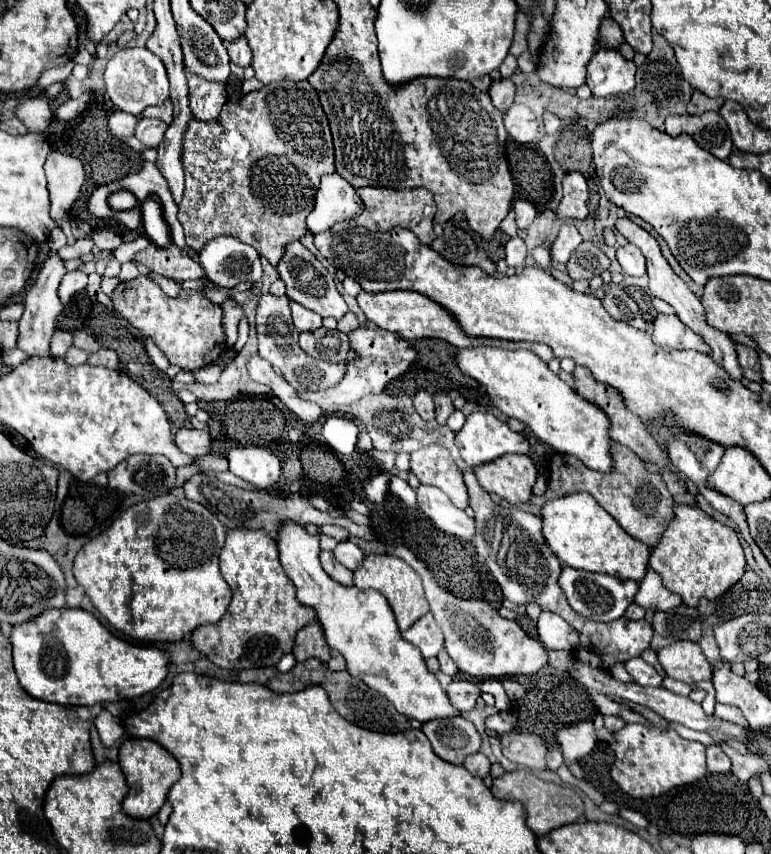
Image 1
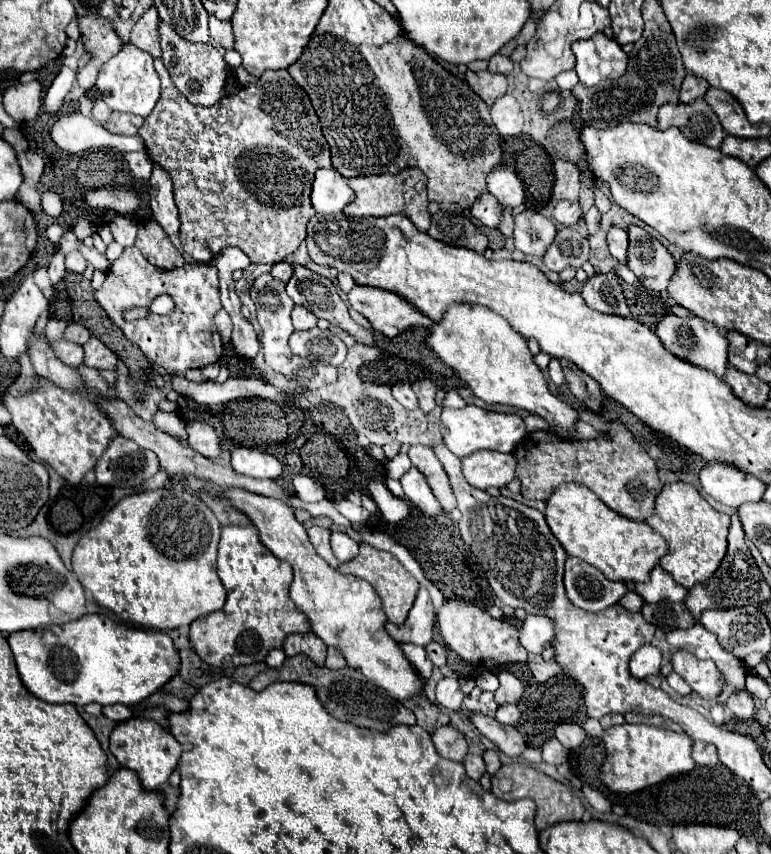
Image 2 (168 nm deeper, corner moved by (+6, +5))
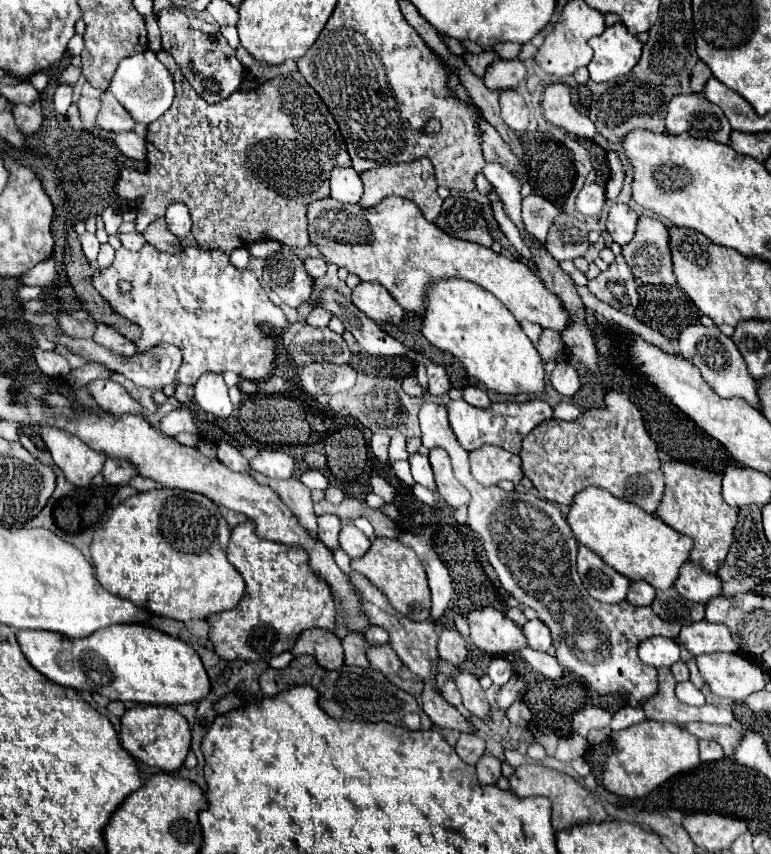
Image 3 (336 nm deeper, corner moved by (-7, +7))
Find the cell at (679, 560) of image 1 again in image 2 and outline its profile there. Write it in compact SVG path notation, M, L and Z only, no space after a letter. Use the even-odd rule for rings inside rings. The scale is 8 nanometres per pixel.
M667 484L657 496L655 514L647 520L647 524L659 532L669 546L667 554L659 560L659 566L687 590L695 584L707 582L727 554L729 516L713 510L691 484Z

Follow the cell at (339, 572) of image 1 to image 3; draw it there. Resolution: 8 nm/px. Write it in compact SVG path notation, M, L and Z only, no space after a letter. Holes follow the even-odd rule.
M334 514L318 516L318 538L328 548L338 548L338 532L340 532L340 518Z

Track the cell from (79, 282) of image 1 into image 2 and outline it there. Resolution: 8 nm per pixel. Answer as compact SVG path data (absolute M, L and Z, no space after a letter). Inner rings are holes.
M71 252L67 258L65 258L65 270L69 272L75 272L75 274L83 274L85 272L85 258L79 254L79 252Z

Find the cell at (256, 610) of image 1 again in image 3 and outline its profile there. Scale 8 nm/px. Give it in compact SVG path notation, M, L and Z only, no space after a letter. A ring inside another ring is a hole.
M246 520L232 528L232 538L228 544L228 560L242 574L246 582L246 592L234 610L224 610L224 612L208 616L210 640L214 642L214 650L224 660L264 660L266 662L280 652L292 650L296 638L306 628L324 628L330 632L336 630L336 606L334 606L332 592L328 590L326 582L310 570L308 552L304 552L302 546L288 546L288 544L264 540L256 534L254 522Z

